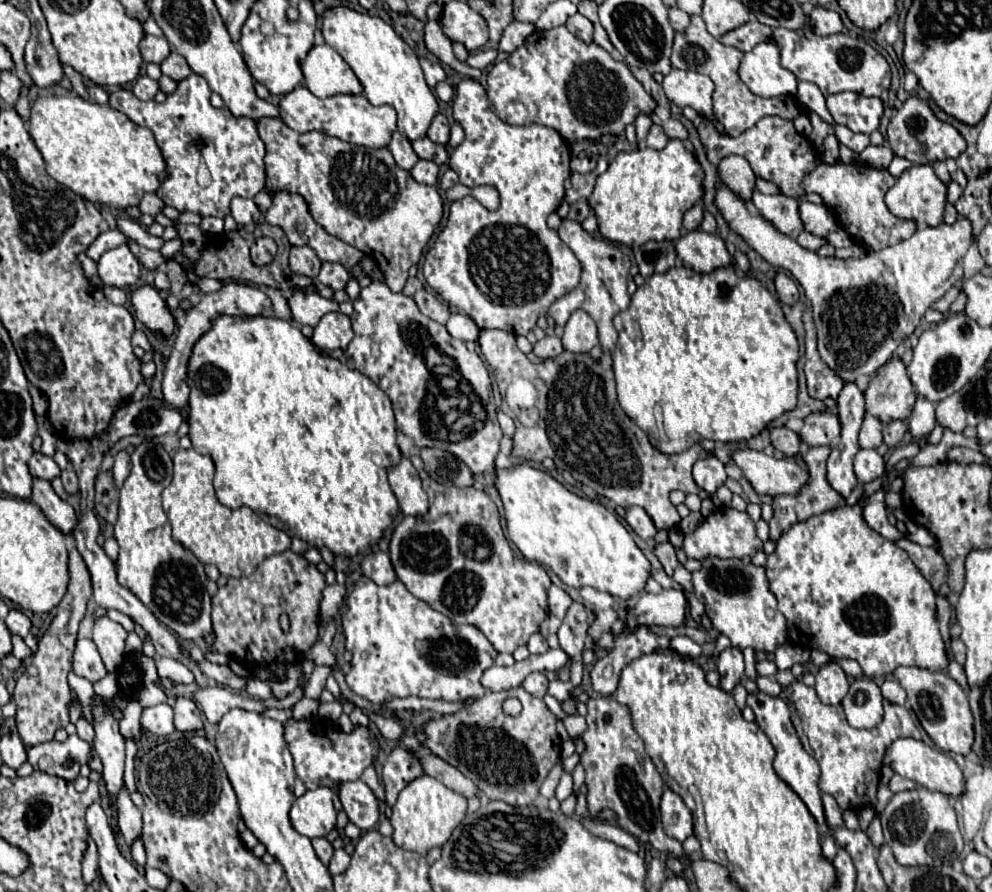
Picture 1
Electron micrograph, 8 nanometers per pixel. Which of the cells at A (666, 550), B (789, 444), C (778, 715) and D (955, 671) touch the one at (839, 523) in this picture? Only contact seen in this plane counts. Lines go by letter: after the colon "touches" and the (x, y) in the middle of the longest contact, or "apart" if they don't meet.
A: apart
B: apart
C: apart
D: touches (948, 661)

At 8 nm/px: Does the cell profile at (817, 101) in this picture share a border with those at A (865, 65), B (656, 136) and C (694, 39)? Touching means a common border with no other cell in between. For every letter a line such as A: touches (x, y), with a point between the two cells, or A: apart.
A: touches (815, 85)
B: apart
C: touches (800, 103)

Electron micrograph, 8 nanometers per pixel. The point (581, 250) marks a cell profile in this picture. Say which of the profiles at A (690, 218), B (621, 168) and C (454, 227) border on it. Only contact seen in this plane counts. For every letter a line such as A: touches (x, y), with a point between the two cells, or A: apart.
A: apart
B: touches (612, 243)
C: touches (578, 262)

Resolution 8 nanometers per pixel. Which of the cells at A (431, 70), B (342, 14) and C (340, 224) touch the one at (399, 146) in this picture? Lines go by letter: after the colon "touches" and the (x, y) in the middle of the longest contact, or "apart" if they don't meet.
A: apart
B: touches (404, 135)
C: touches (396, 161)

